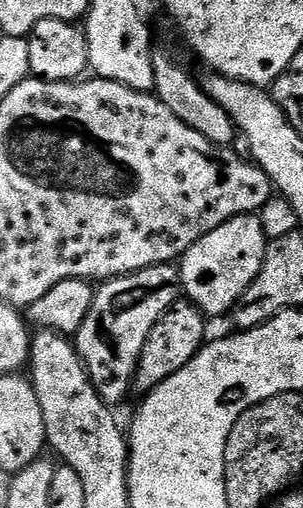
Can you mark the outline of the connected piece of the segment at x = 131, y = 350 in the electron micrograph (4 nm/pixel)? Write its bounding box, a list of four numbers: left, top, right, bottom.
[72,263,182,409]

